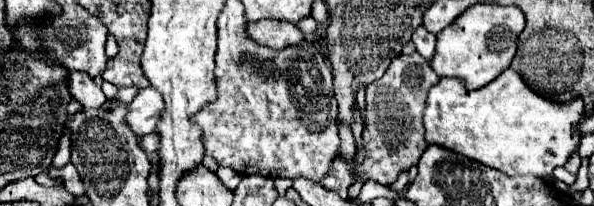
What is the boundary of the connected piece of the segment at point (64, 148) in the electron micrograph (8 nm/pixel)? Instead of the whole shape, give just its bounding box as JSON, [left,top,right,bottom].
[52,128,71,168]

